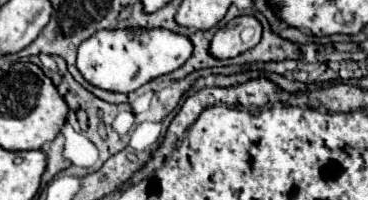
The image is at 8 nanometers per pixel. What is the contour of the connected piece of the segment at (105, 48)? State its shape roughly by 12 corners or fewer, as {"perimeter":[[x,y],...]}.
{"perimeter":[[167,29],[97,31],[77,51],[91,85],[131,93],[193,53]]}

